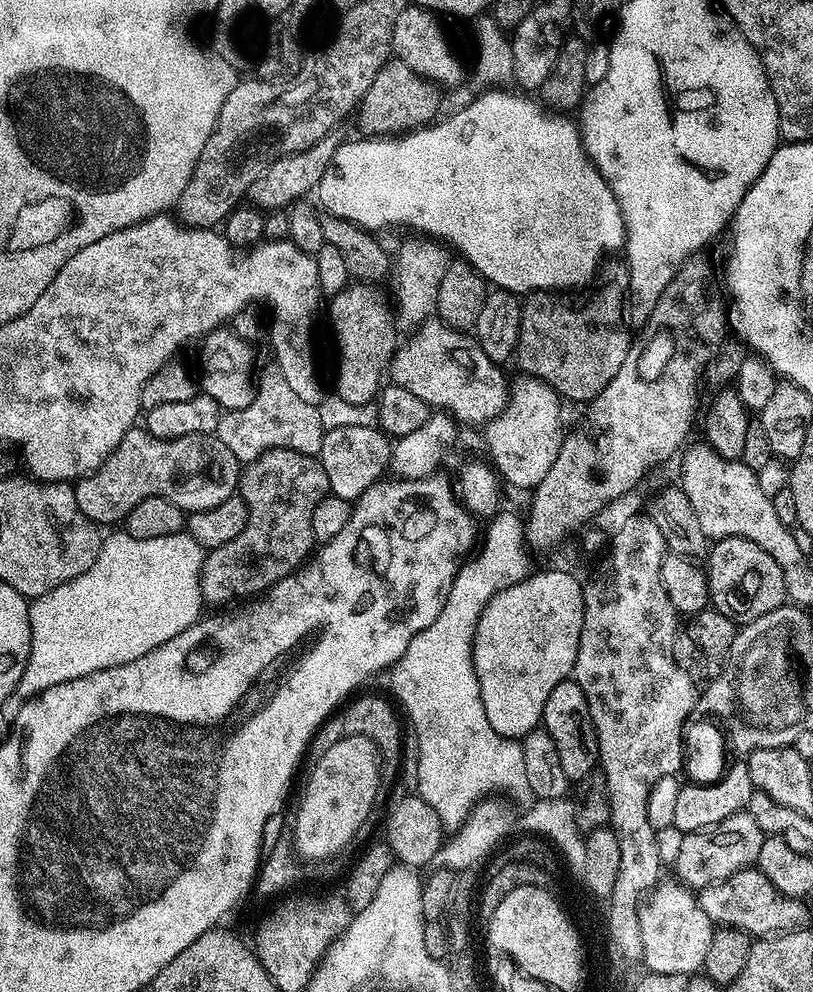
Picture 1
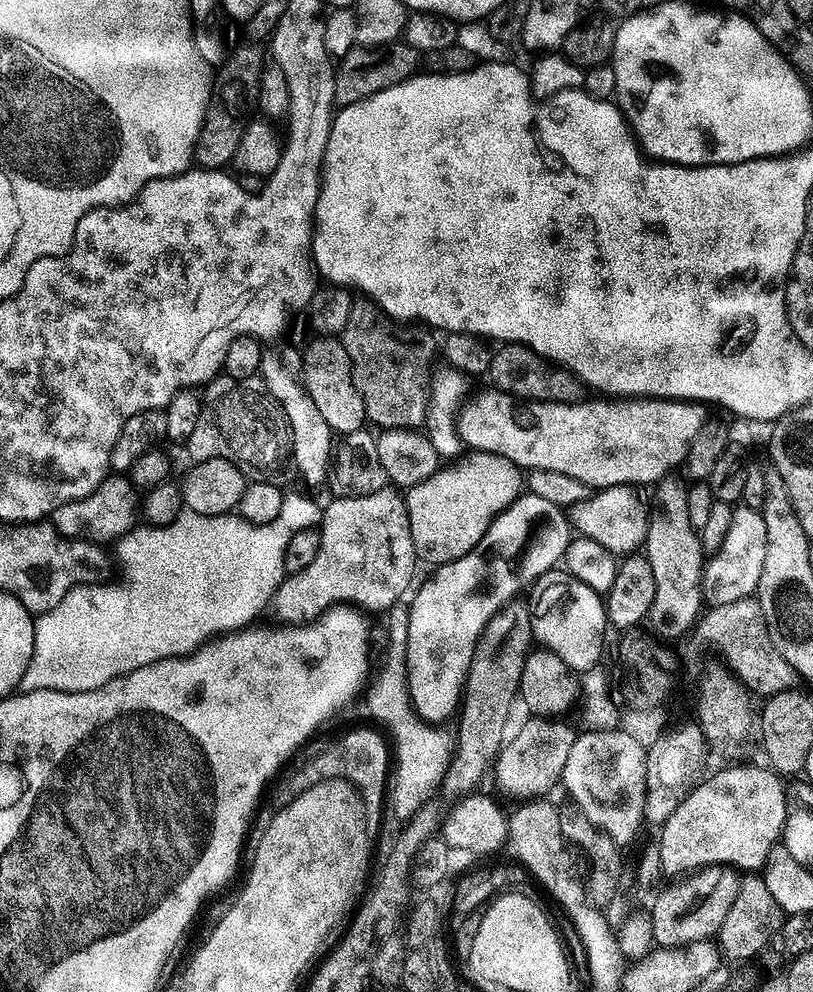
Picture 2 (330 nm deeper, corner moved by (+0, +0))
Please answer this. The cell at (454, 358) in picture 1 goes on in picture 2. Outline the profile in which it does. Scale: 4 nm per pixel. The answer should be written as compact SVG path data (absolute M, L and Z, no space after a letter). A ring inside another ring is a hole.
M499 390L487 391L480 393L476 398L474 396L460 418L461 437L467 443L469 441L472 445L476 446L474 448L477 453L487 452L490 455L501 455L502 458L509 459L510 462L516 464L521 470L528 470L530 468L529 470L535 470L536 472L557 471L558 474L569 475L570 478L579 480L579 482L584 483L591 490L613 488L614 486L622 486L623 484L629 486L641 486L640 484L656 486L672 472L671 468L679 469L684 461L688 459L692 444L705 431L706 425L704 423L708 420L709 412L709 409L700 402L690 400L657 400L655 398L634 398L621 402L617 402L612 398L592 398L596 400L585 398L579 404L545 404L543 402L536 402L529 406L524 402L517 403L506 392Z

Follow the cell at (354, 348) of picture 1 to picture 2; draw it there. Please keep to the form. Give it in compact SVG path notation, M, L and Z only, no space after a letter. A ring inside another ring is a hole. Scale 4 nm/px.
M317 335L302 352L302 379L304 389L310 394L314 406L331 426L333 433L358 432L365 427L366 417L362 406L362 394L354 386L350 354L346 354L343 339Z

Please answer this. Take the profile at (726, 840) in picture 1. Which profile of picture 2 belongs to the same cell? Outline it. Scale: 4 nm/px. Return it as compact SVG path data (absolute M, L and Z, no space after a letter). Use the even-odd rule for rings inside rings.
M723 865L701 869L689 875L669 892L664 892L650 907L654 938L662 948L685 948L688 944L712 940L726 919L734 898L738 895L741 877L735 869Z

